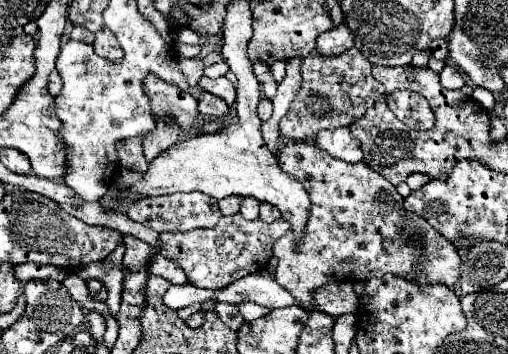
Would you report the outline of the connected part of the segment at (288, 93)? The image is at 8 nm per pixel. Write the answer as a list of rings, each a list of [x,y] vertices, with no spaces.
[[[295,59],[295,61],[287,63],[287,75],[279,83],[277,95],[273,99],[273,115],[271,115],[271,119],[275,119],[275,123],[279,123],[281,117],[287,113],[295,93],[299,93],[299,85],[301,85],[301,59]]]

